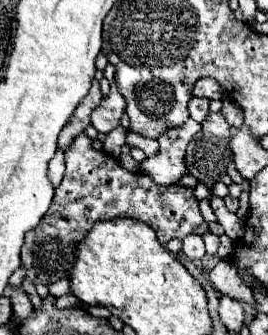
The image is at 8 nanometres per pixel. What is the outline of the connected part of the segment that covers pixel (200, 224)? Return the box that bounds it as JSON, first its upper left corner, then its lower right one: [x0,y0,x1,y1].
[22,133,208,285]

